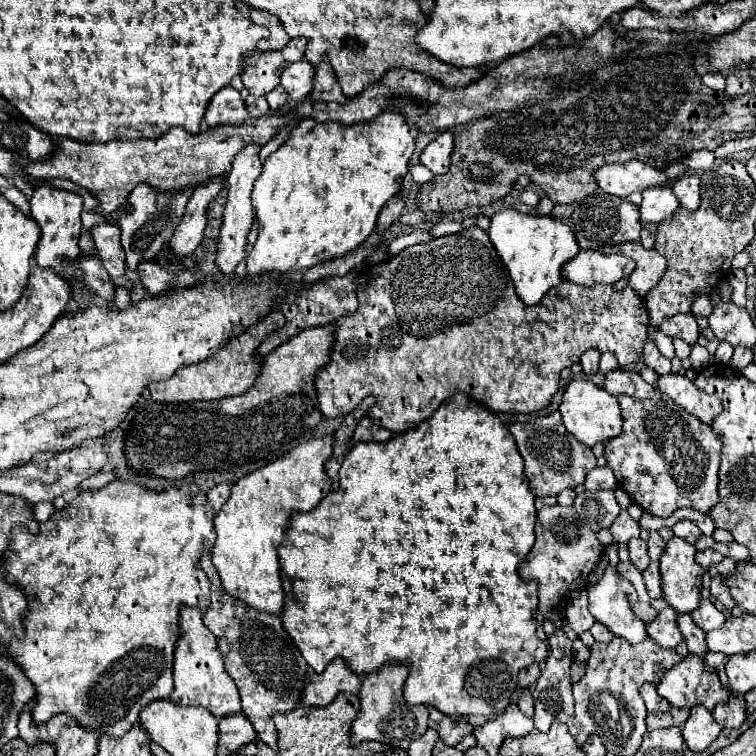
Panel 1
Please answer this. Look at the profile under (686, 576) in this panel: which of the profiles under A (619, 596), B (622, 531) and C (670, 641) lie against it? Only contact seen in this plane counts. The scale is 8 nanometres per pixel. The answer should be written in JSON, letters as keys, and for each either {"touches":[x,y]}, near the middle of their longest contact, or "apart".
{"A":"apart","B":"apart","C":{"touches":[669,605]}}

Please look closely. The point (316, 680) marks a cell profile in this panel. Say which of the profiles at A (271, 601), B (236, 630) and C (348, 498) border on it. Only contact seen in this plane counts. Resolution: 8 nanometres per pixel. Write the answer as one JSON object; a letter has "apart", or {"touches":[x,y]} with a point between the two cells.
{"A":"apart","B":{"touches":[302,688]},"C":{"touches":[345,663]}}

